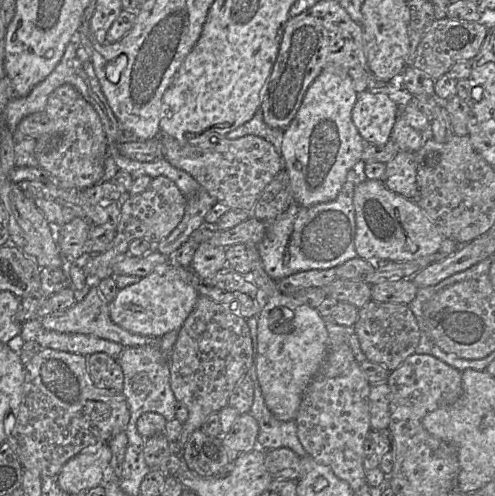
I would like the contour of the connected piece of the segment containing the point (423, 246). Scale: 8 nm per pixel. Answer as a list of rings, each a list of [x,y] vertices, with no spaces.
[[[363,178],[355,187],[353,205],[355,249],[362,259],[413,261],[437,253],[445,239],[414,200],[392,192],[382,181]]]

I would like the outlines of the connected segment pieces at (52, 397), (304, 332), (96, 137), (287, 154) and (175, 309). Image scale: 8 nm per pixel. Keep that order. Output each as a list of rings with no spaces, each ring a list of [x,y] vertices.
[[[42,348],[26,365],[25,379],[22,389],[22,399],[18,415],[12,425],[12,430],[7,436],[11,448],[17,455],[23,468],[37,473],[41,477],[57,476],[62,467],[75,455],[79,453],[95,452],[101,445],[120,432],[125,432],[126,426],[130,420],[130,411],[125,396],[122,392],[99,388],[93,383],[87,368],[87,356],[65,351],[54,350],[52,348]]]
[[[257,245],[246,248],[250,272],[243,277],[266,294],[266,304],[257,315],[256,374],[259,386],[265,404],[274,417],[283,422],[292,421],[297,417],[306,387],[329,351],[325,319],[316,308],[295,304],[292,296],[282,294],[276,281],[265,272]]]
[[[64,84],[49,96],[45,113],[49,117],[48,130],[36,140],[35,156],[43,170],[56,177],[64,186],[84,190],[102,183],[109,142],[99,115],[74,86]]]
[[[326,67],[307,89],[281,144],[293,203],[310,207],[336,199],[349,170],[361,166],[365,141],[352,121],[357,97],[351,77],[340,67]]]
[[[169,262],[157,266],[139,282],[117,292],[116,297],[108,303],[110,317],[114,323],[131,333],[156,338],[181,328],[198,298],[196,291],[198,277],[190,267]]]

